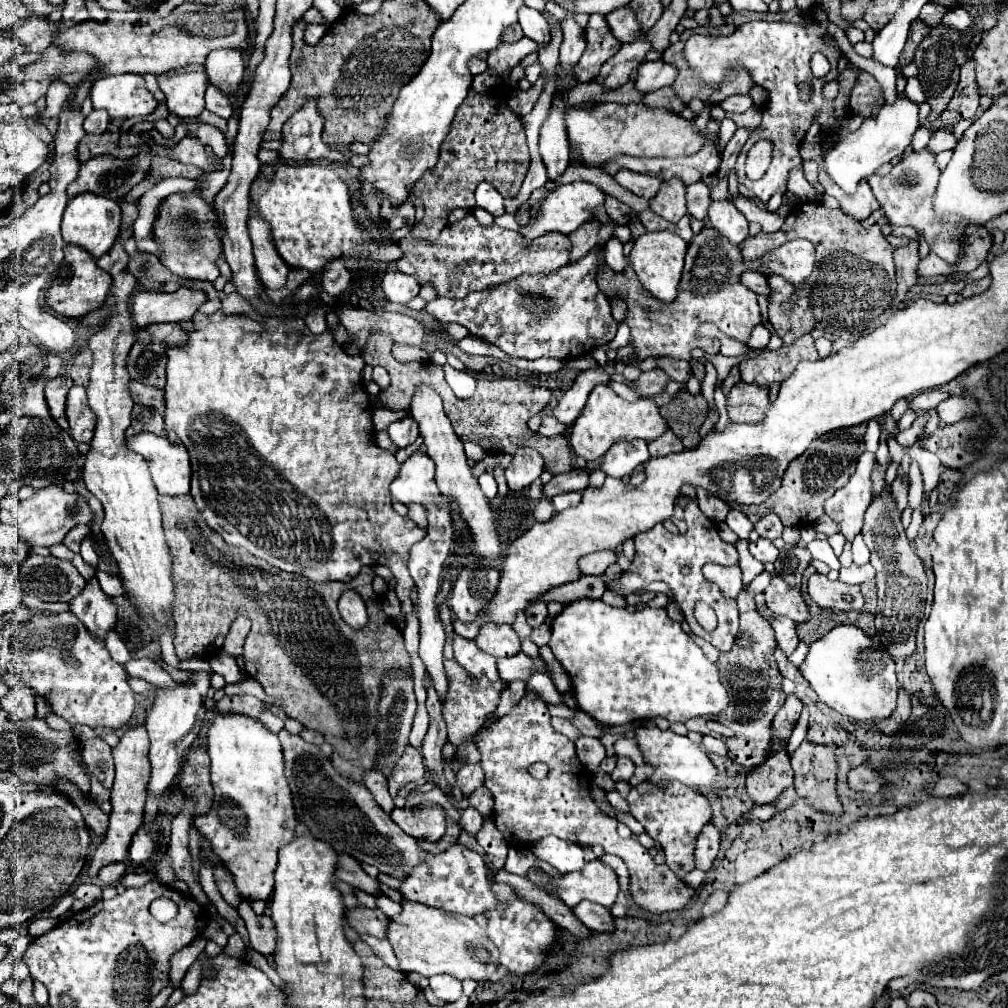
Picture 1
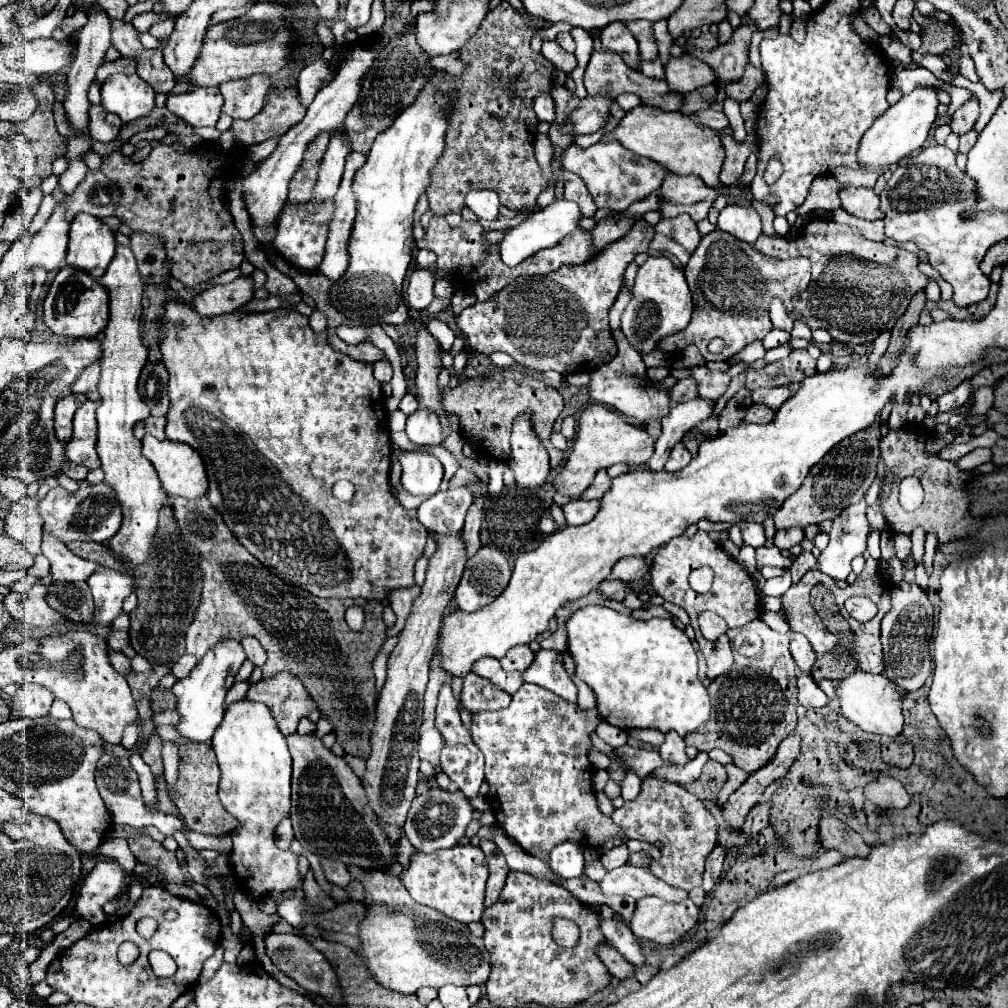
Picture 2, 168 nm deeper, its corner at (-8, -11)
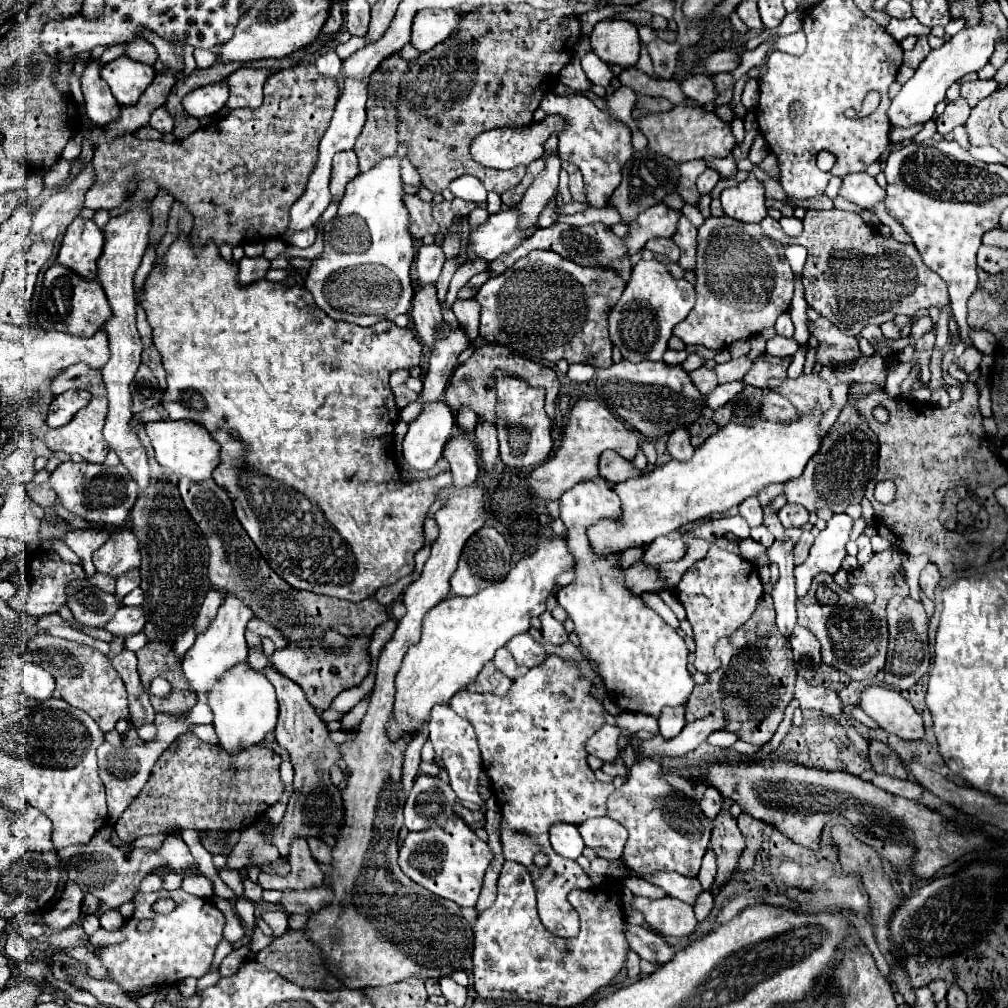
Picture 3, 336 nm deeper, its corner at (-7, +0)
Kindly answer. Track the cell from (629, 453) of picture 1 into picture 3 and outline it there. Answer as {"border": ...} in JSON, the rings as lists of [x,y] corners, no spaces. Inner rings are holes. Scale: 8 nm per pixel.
{"border":[[[728,382],[728,384],[720,384],[712,394],[706,396],[706,408],[722,408],[728,400],[732,400],[736,394],[740,394],[744,390],[744,382]]]}

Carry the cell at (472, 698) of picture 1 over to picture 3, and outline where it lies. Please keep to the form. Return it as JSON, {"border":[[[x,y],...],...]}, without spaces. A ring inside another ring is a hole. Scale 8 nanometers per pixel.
{"border":[[[490,662],[482,668],[482,672],[476,676],[476,680],[466,688],[468,692],[480,692],[480,694],[506,694],[510,690],[514,680],[510,680],[506,674],[502,674],[500,670],[496,670],[496,666]]]}

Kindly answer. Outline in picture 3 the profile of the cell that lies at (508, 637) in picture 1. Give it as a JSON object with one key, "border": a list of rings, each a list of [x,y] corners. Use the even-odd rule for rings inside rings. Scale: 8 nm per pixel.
{"border":[[[528,632],[518,634],[514,640],[506,644],[506,648],[512,652],[514,660],[526,668],[534,668],[546,660],[546,650],[542,644],[538,644]]]}

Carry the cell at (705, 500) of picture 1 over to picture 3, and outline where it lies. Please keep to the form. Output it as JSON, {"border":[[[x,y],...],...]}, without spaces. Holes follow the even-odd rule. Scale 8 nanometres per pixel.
{"border":[[[752,538],[740,540],[738,546],[740,546],[740,554],[742,554],[746,560],[754,560],[754,558],[758,558],[758,556],[764,552],[764,546],[760,546],[758,542],[754,542]]]}

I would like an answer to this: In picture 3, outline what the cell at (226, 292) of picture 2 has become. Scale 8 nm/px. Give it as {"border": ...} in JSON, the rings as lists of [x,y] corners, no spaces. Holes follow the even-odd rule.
{"border":[[[264,256],[242,258],[238,264],[240,264],[240,274],[238,274],[240,284],[250,284],[250,282],[262,280],[266,276],[266,272],[270,270],[270,260],[266,260]]]}

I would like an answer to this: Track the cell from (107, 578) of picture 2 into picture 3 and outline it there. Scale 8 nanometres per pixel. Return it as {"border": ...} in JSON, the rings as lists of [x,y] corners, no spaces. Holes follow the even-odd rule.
{"border":[[[132,520],[112,526],[110,538],[94,552],[92,560],[98,572],[110,574],[114,578],[136,568],[140,564],[140,550],[138,538],[132,532]]]}

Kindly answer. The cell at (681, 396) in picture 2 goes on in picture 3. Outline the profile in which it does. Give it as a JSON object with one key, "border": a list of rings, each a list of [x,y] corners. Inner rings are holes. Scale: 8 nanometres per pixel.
{"border":[[[698,368],[694,372],[690,372],[690,378],[694,380],[694,384],[698,386],[698,390],[702,394],[710,394],[716,386],[718,386],[718,376],[714,370],[708,370],[708,368]]]}

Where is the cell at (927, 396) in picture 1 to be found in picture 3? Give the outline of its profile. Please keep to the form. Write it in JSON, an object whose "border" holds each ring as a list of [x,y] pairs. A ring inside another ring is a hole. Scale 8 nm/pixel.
{"border":[[[974,346],[966,348],[964,354],[958,358],[958,366],[966,372],[966,374],[972,374],[978,366],[980,366],[980,360],[982,360],[982,352],[978,352]]]}

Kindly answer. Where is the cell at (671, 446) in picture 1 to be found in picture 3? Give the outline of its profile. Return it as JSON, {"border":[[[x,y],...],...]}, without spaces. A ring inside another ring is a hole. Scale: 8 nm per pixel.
{"border":[[[680,428],[668,438],[668,452],[676,460],[690,460],[694,454],[694,446],[690,444],[690,432]]]}

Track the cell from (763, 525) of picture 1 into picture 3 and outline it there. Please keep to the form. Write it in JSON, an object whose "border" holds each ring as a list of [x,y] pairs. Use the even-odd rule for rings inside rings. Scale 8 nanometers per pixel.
{"border":[[[786,504],[780,508],[778,518],[782,520],[784,528],[802,528],[808,522],[808,510],[798,504]]]}

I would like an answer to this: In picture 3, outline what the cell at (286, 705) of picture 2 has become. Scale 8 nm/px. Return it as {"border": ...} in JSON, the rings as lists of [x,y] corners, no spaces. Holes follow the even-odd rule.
{"border":[[[328,630],[324,638],[312,638],[308,646],[288,644],[286,648],[276,650],[270,656],[270,664],[294,680],[306,694],[308,702],[316,710],[330,710],[332,700],[354,686],[360,686],[360,682],[370,674],[372,658],[370,658],[370,640],[372,636],[350,636],[344,638],[342,634]]]}

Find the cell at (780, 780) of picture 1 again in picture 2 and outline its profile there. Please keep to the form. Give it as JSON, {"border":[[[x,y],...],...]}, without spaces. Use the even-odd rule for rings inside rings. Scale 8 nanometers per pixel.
{"border":[[[771,801],[755,805],[749,811],[749,815],[745,819],[745,825],[743,825],[743,833],[747,835],[747,839],[751,839],[751,841],[757,839],[759,831],[769,825],[769,813],[771,813]]]}

